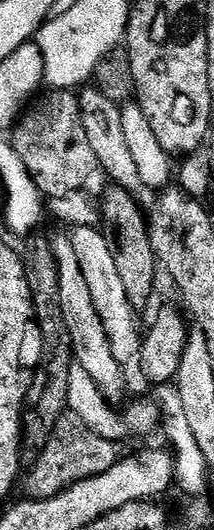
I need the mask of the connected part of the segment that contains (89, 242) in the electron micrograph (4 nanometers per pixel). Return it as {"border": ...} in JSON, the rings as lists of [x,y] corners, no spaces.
{"border":[[[95,227],[73,228],[72,238],[76,257],[80,257],[80,269],[84,269],[84,281],[88,283],[92,299],[96,304],[97,313],[104,324],[112,345],[113,356],[123,367],[128,367],[141,356],[143,336],[138,335],[138,313],[127,299],[124,285],[121,284],[120,273],[116,273],[116,265],[112,262],[112,253],[108,249],[108,241],[101,230]]]}

